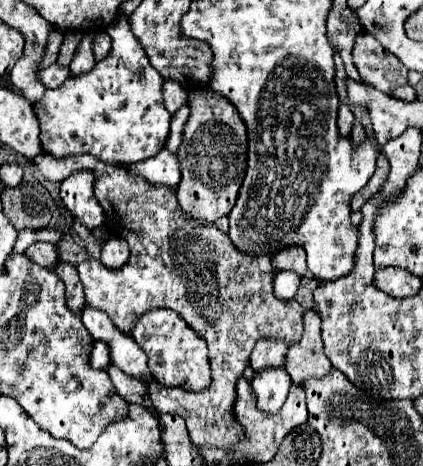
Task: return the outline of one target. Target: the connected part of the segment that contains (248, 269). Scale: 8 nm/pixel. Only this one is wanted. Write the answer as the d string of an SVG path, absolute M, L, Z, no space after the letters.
M41 152L33 162L42 175L54 182L61 182L75 171L93 171L95 173L95 197L105 209L105 227L111 233L121 233L125 241L129 243L131 257L123 269L107 269L99 261L81 263L77 267L79 279L85 287L85 299L91 307L105 311L109 319L119 327L119 331L129 333L133 323L139 315L151 311L151 309L173 309L179 313L195 333L205 339L209 347L209 363L211 363L211 387L207 391L183 391L179 387L163 387L156 379L148 381L148 396L153 401L153 407L159 413L175 413L181 415L187 423L187 431L193 443L201 445L213 445L213 447L229 447L231 443L237 443L243 439L243 429L235 423L233 413L233 401L235 401L235 383L243 375L245 367L249 365L249 355L255 347L255 343L263 337L275 337L283 339L289 345L297 343L303 333L303 307L291 299L277 299L273 293L273 277L275 267L271 259L249 259L249 255L243 255L241 251L235 251L235 245L231 243L227 233L221 233L215 225L197 221L189 215L183 215L181 207L175 199L175 189L171 187L159 187L151 185L139 175L129 173L123 167L105 165L97 161L91 155L74 155L63 158L55 158L49 153Z

